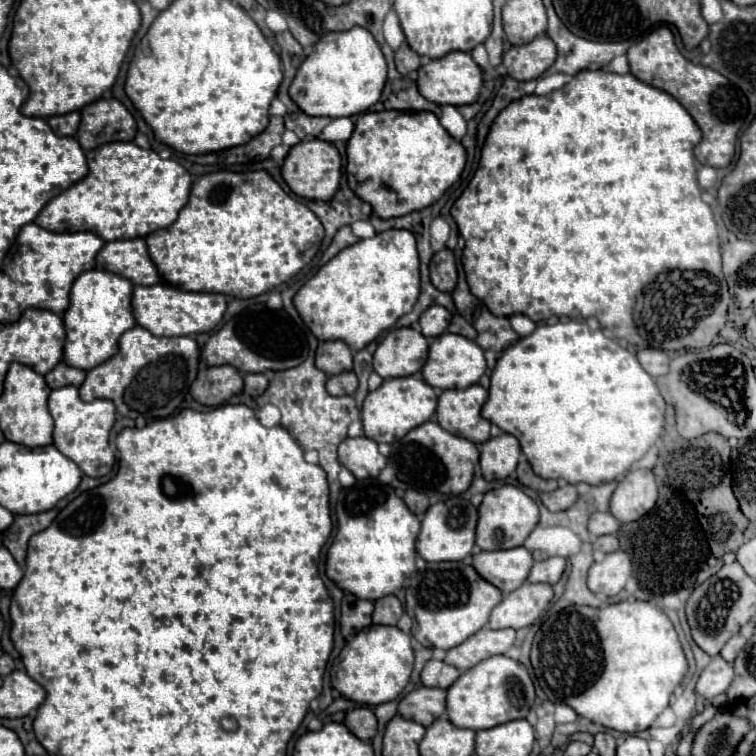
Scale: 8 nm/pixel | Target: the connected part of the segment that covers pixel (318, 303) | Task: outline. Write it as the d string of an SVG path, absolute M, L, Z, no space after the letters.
M390 229L378 233L372 239L362 239L346 249L342 249L336 257L332 257L320 271L304 283L294 295L294 307L300 313L306 327L320 341L342 339L352 351L364 349L370 341L374 341L382 331L390 329L402 315L410 313L418 293L420 293L420 261L416 253L416 239L406 229Z

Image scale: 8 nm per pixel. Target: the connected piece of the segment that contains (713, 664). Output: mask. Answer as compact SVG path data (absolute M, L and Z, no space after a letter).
M714 657L710 661L710 665L700 673L700 677L696 681L696 693L710 701L716 695L724 693L728 683L732 683L732 679L734 679L732 665L720 657Z

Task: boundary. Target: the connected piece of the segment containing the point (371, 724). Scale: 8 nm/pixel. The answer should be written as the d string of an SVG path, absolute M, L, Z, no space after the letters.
M356 707L348 711L344 725L362 741L370 741L376 735L376 717L368 707Z

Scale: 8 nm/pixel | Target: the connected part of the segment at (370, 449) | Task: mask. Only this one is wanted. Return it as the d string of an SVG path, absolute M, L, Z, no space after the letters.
M364 435L354 439L346 437L338 447L338 459L356 479L378 477L380 469L386 465L386 459L380 455L376 441Z

